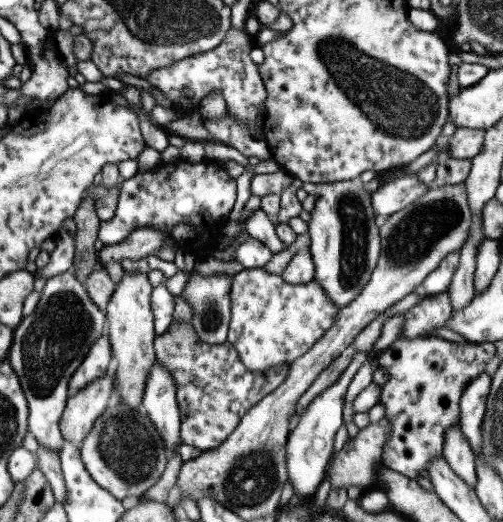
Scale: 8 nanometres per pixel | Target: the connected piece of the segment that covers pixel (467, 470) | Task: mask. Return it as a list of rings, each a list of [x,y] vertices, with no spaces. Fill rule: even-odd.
[[[450,426],[446,430],[441,456],[464,484],[472,488],[476,486],[475,454],[467,439],[462,436],[459,426]]]

